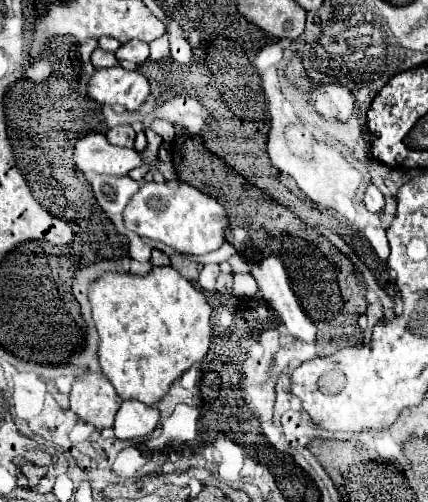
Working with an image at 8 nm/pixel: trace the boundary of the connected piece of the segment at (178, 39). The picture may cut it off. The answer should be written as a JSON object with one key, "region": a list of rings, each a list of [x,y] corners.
{"region":[[[170,18],[168,25],[170,53],[174,61],[187,65],[192,60],[192,48],[184,38],[183,30]]]}

